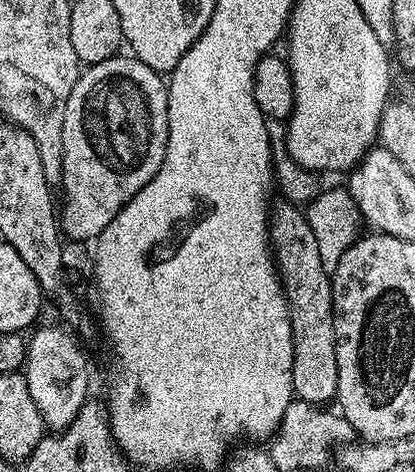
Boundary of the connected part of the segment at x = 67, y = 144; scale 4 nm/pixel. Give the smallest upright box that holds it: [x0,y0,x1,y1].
[60,57,168,242]

